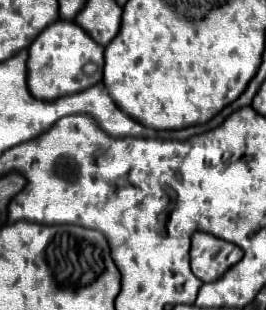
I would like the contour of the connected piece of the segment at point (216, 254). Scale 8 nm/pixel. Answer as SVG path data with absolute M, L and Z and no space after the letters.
M195 233L191 241L191 263L193 273L201 281L217 281L223 277L227 269L231 269L237 261L241 261L243 251L227 243L219 237L211 237L209 233Z

